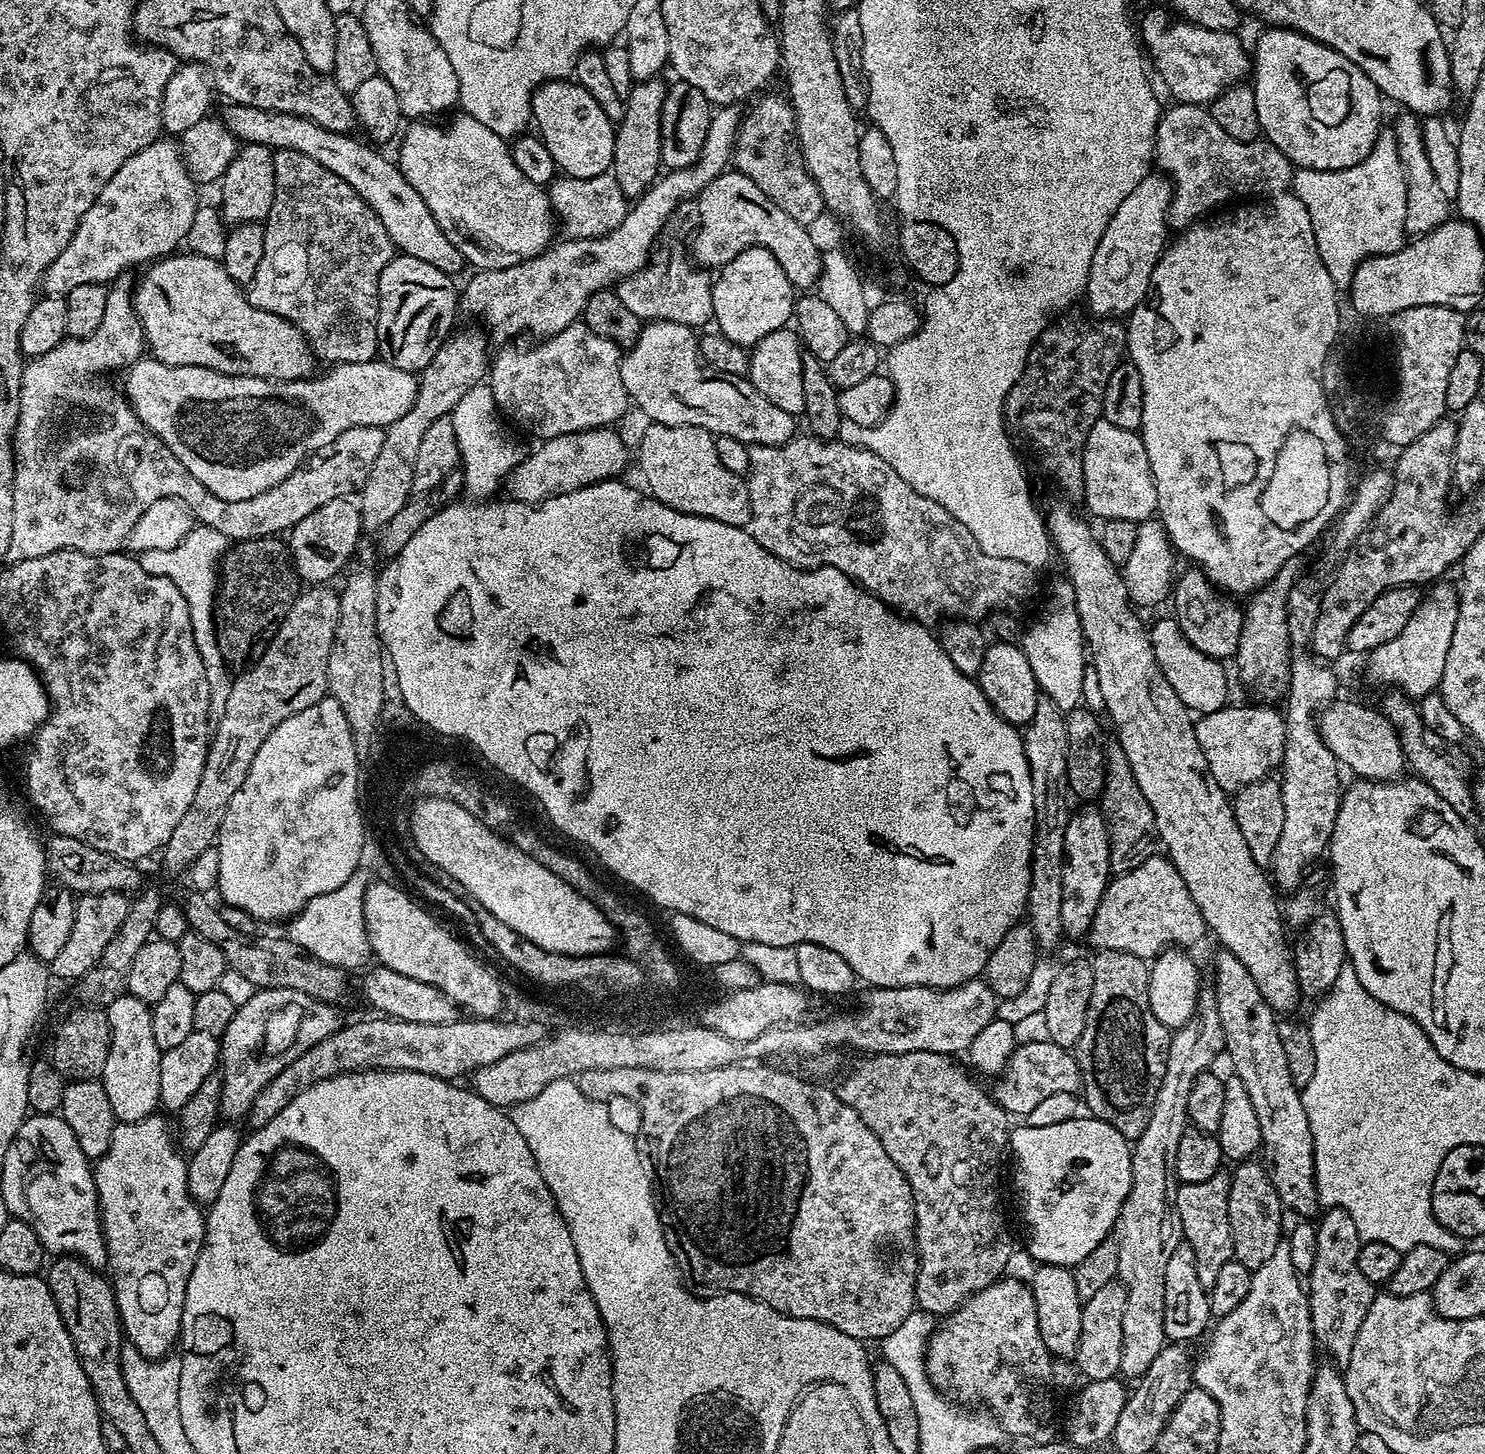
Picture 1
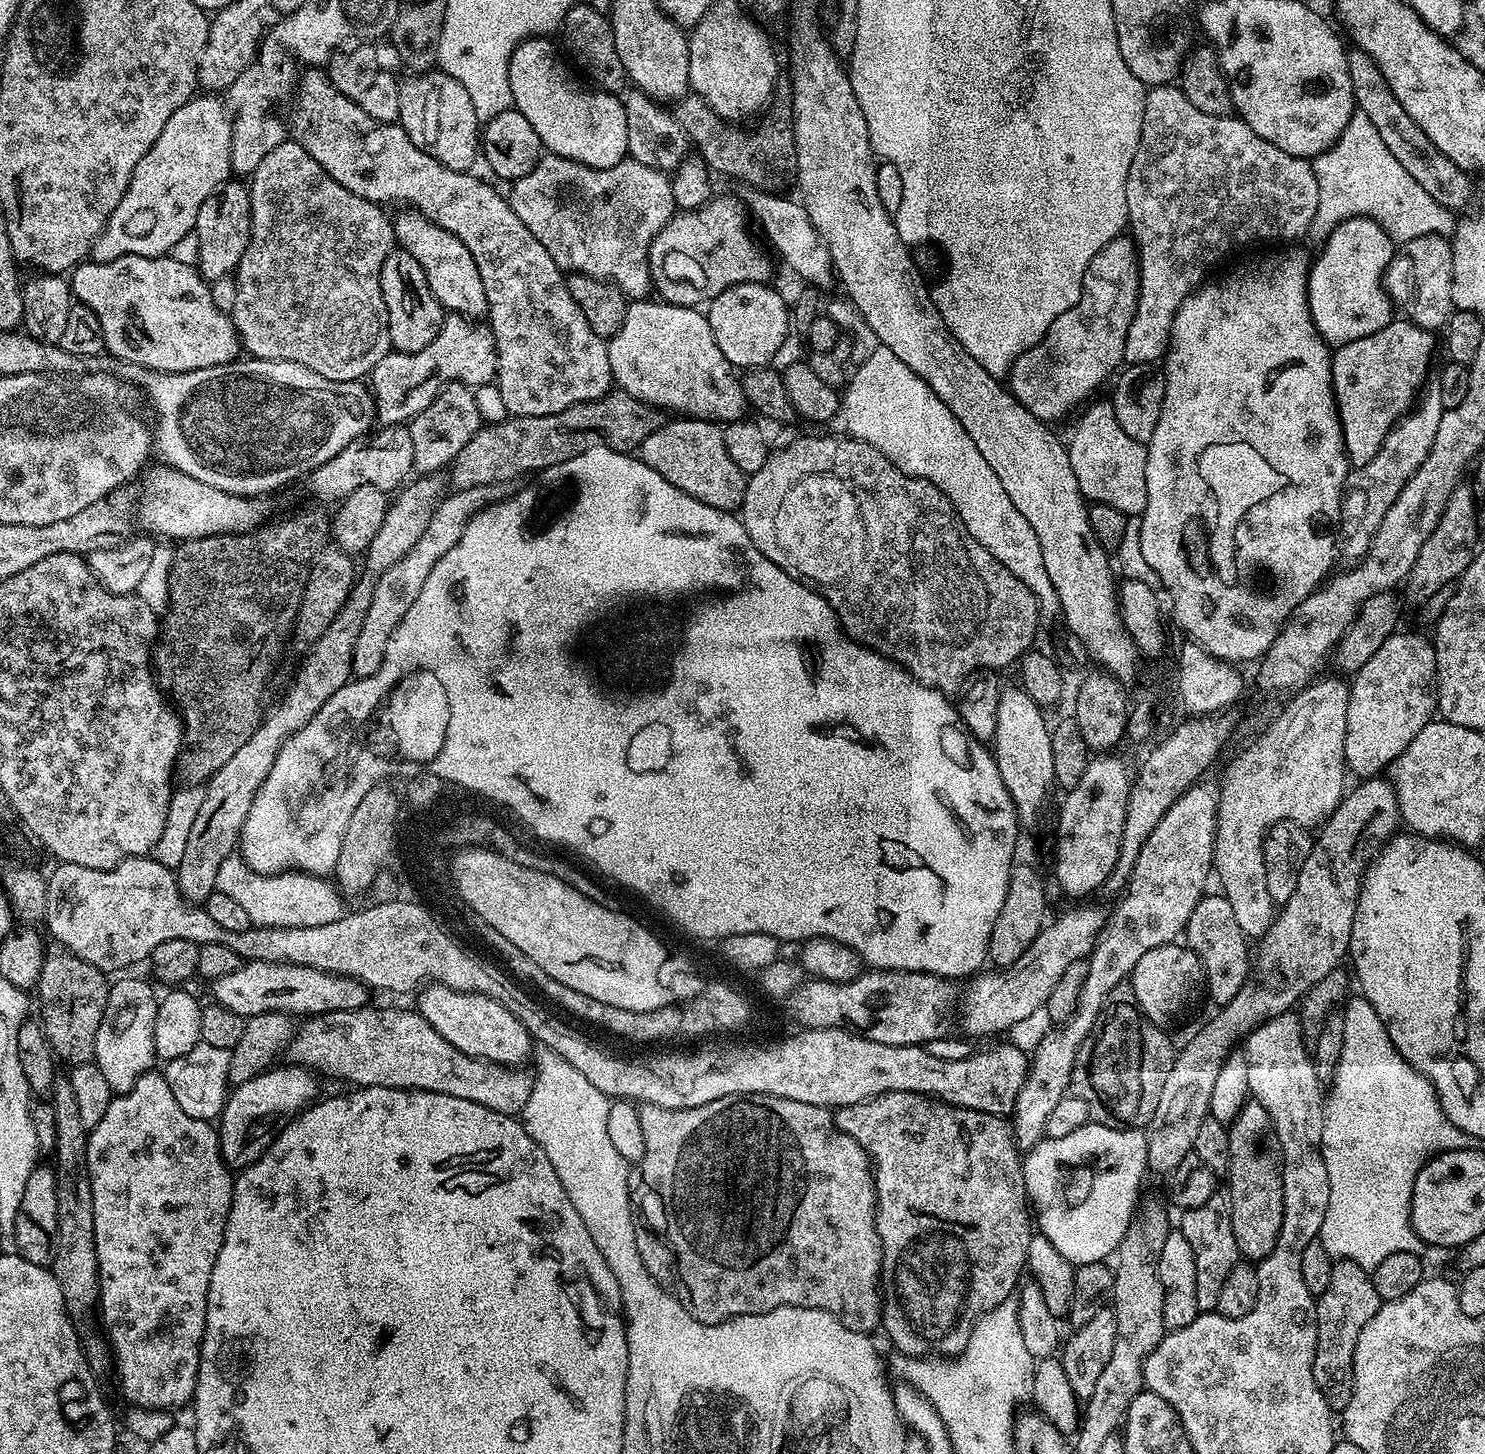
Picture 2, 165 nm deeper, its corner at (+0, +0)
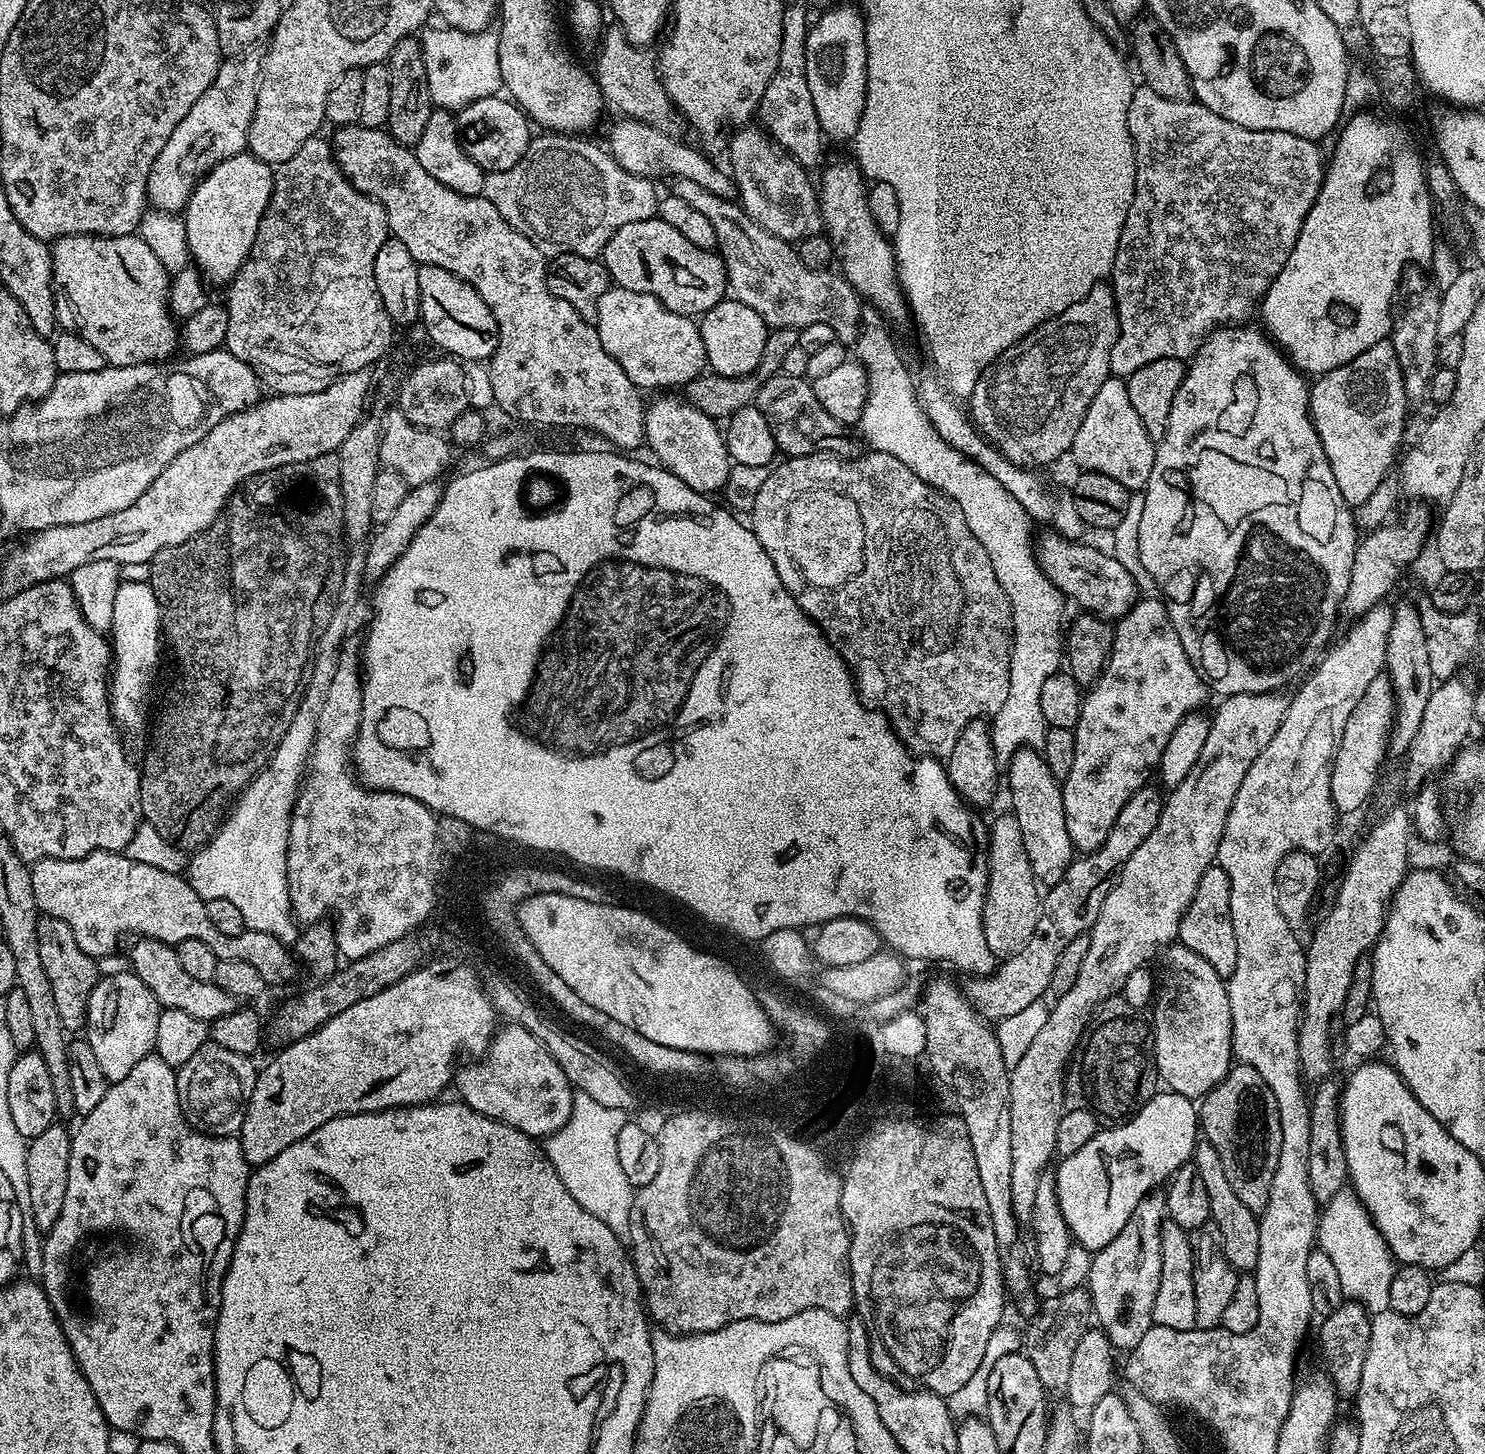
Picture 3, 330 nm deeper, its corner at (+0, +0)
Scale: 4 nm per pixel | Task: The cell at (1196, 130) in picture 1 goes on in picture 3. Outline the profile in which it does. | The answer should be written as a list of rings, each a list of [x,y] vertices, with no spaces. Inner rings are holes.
[[[1143,86],[1133,87],[1132,97],[1128,100],[1128,139],[1136,155],[1136,185],[1130,198],[1128,213],[1120,225],[1118,250],[1112,253],[1110,277],[1120,327],[1118,338],[1110,350],[1110,373],[1116,378],[1126,378],[1134,374],[1134,370],[1142,370],[1142,366],[1146,366],[1146,362],[1154,362],[1154,358],[1191,361],[1209,332],[1225,326],[1243,325],[1247,321],[1244,319],[1251,312],[1253,315],[1274,278],[1278,278],[1282,266],[1286,266],[1286,258],[1290,258],[1294,242],[1298,242],[1302,222],[1306,222],[1306,214],[1310,214],[1310,206],[1314,206],[1320,193],[1326,167],[1325,153],[1324,156],[1320,153],[1321,145],[1317,141],[1298,138],[1294,134],[1278,130],[1246,130],[1246,126],[1238,126],[1238,122],[1226,122],[1222,114],[1214,114],[1214,110],[1199,102],[1174,102]]]

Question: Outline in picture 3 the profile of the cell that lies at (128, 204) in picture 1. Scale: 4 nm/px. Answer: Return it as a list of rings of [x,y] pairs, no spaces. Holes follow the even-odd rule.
[[[256,54],[225,59],[206,94],[190,106],[190,114],[186,114],[186,118],[174,126],[174,134],[166,138],[166,146],[162,146],[162,154],[154,158],[148,179],[148,204],[155,211],[183,213],[197,180],[218,162],[234,158],[247,149],[262,63],[259,55],[252,55]]]

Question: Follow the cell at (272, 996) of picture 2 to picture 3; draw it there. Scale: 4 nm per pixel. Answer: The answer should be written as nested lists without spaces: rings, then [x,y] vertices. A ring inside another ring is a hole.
[[[143,938],[137,939],[133,944],[136,945],[128,952],[128,960],[132,963],[129,964],[130,971],[142,978],[142,982],[146,982],[150,994],[158,998],[161,1009],[183,1010],[193,1018],[211,1022],[222,1018],[222,1014],[230,1014],[238,1006],[233,996],[226,994],[226,990],[222,990],[211,980],[198,982],[198,978],[186,974],[186,970],[182,970],[182,965],[178,962],[178,954],[173,945]]]

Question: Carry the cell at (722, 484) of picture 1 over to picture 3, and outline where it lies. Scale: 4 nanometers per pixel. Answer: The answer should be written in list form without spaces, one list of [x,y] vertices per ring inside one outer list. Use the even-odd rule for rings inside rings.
[[[683,398],[677,400],[656,400],[653,404],[647,405],[644,413],[644,439],[647,447],[652,447],[652,452],[657,456],[659,467],[666,469],[667,472],[673,472],[690,490],[713,494],[719,488],[724,488],[728,484],[728,479],[732,476],[734,465],[732,459],[728,457],[726,442],[721,425],[717,421],[711,420],[702,410],[698,410],[694,405],[688,403]]]

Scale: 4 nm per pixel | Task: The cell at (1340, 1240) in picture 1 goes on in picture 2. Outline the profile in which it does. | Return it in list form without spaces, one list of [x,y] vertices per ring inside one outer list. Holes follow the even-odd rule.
[[[1336,1260],[1330,1270],[1330,1286],[1316,1300],[1316,1329],[1318,1342],[1314,1350],[1314,1382],[1318,1390],[1322,1390],[1322,1398],[1326,1398],[1328,1407],[1333,1413],[1343,1413],[1350,1402],[1354,1390],[1354,1346],[1358,1346],[1358,1334],[1362,1334],[1362,1326],[1374,1318],[1382,1301],[1378,1290],[1374,1290],[1374,1282],[1369,1269],[1358,1266],[1358,1262]]]

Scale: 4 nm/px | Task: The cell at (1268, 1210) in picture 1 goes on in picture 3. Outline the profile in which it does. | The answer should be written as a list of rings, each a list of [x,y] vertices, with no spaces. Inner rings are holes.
[[[1236,1062],[1228,1073],[1203,1096],[1198,1104],[1198,1128],[1203,1139],[1218,1150],[1218,1158],[1226,1169],[1226,1178],[1230,1178],[1230,1186],[1234,1186],[1234,1194],[1254,1213],[1264,1211],[1270,1198],[1270,1182],[1274,1182],[1274,1169],[1278,1166],[1278,1154],[1282,1150],[1282,1126],[1278,1118],[1278,1102],[1274,1102],[1274,1094],[1270,1086],[1262,1079],[1262,1074],[1254,1070],[1254,1066]]]

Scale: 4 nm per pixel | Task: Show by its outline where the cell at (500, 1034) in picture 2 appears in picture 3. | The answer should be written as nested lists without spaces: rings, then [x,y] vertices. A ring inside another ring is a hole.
[[[505,1023],[492,1037],[482,1059],[473,1064],[473,1068],[461,1067],[454,1076],[454,1088],[460,1091],[459,1099],[467,1108],[533,1138],[550,1137],[566,1126],[572,1114],[573,1086],[550,1050],[530,1030],[521,1024]]]

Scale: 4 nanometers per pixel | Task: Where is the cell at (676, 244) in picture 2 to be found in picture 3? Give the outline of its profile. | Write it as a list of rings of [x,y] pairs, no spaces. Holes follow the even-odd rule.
[[[659,216],[620,226],[603,248],[600,259],[617,287],[650,294],[658,298],[664,308],[683,316],[703,315],[722,300],[728,290],[721,256],[687,241]]]

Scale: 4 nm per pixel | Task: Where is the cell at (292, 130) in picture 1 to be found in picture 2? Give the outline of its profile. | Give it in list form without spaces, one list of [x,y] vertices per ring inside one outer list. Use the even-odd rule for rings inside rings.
[[[397,212],[400,213],[392,220],[392,229],[396,232],[395,243],[408,252],[410,258],[418,262],[418,266],[422,266],[422,274],[426,274],[426,282],[434,298],[438,298],[440,305],[449,313],[469,318],[483,317],[480,315],[489,311],[488,296],[484,293],[482,274],[478,274],[478,266],[470,250],[466,250],[466,246],[462,246],[462,242],[454,234],[450,234],[450,230],[442,230],[442,226],[430,222],[430,218],[420,212]]]

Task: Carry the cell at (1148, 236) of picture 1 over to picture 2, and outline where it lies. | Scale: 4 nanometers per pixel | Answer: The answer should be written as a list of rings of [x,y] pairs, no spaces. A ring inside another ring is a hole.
[[[1128,234],[1113,236],[1110,242],[1102,246],[1102,250],[1094,254],[1094,258],[1088,260],[1079,300],[1075,301],[1071,308],[1066,308],[1062,314],[1058,314],[1040,339],[1035,341],[1031,348],[1025,348],[1021,356],[1012,361],[1006,373],[1006,384],[1012,397],[1022,402],[1022,406],[1026,406],[1030,414],[1045,422],[1060,420],[1072,411],[1075,413],[1089,399],[1087,396],[1108,375],[1111,377],[1124,364],[1124,343],[1130,330],[1130,322],[1134,322],[1139,285],[1140,267],[1135,242]]]

